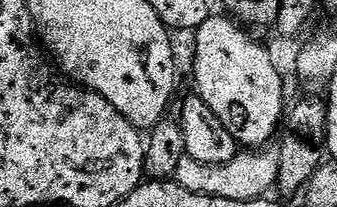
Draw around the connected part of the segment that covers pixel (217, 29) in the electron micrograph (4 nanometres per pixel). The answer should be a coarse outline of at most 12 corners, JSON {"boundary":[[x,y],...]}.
{"boundary":[[233,17],[194,38],[197,97],[242,148],[284,122],[283,71]]}

